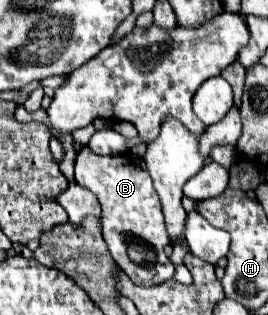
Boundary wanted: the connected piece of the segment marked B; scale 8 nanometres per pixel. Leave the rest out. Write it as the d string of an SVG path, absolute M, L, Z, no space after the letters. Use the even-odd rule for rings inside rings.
M84 146L76 156L74 170L76 182L94 192L102 206L102 234L120 270L138 286L158 286L170 280L174 264L164 254L164 246L168 244L164 214L144 162L134 154L98 156Z

